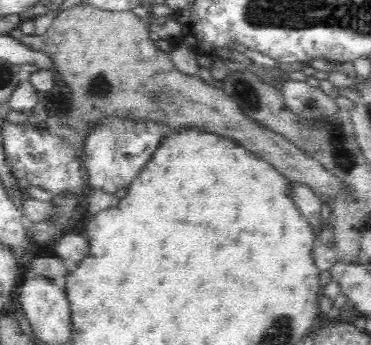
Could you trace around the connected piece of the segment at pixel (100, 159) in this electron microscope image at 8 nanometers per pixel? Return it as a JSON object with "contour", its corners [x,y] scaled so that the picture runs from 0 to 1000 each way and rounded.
{"contour":[[[288,342],[270,365],[253,368],[256,380],[245,383],[229,406],[229,432],[221,470],[221,496],[229,507],[232,554],[280,554],[305,565],[321,548],[348,542],[348,533],[375,507],[385,481],[407,461],[412,438],[429,426],[429,409],[447,386],[447,374],[429,359],[391,348],[332,348],[326,342]]]}

